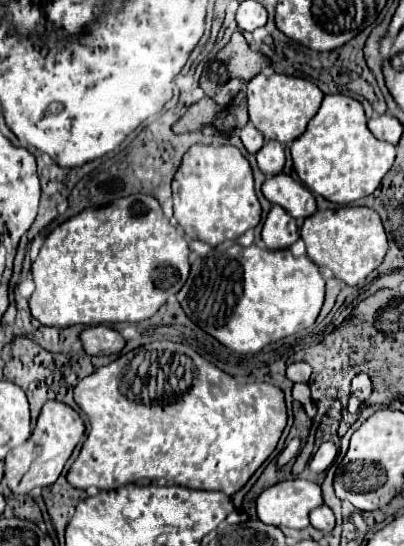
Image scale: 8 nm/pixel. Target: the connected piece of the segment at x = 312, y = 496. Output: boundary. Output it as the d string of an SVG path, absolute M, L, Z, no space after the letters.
M291 478L261 492L257 498L257 516L261 522L273 526L307 528L309 512L321 504L319 484Z

